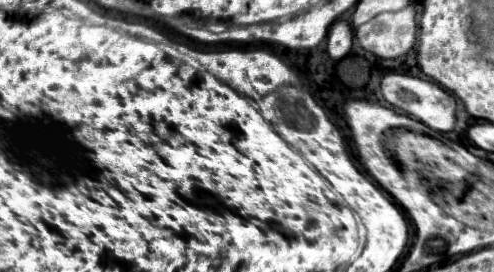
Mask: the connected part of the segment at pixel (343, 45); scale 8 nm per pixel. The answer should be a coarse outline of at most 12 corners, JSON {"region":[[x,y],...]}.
{"region":[[335,21],[327,39],[331,59],[343,59],[353,45],[349,21]]}

